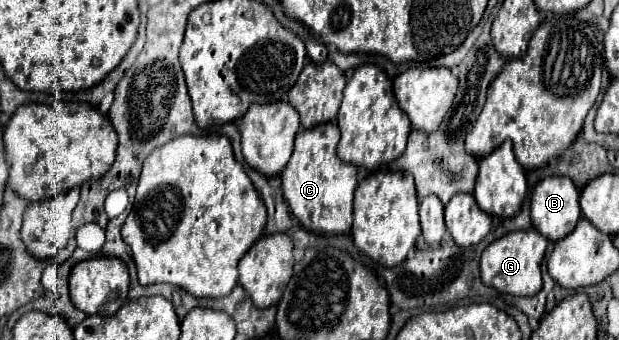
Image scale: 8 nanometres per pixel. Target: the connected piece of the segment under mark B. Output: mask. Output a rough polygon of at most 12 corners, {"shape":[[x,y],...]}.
{"shape":[[569,177],[531,193],[533,227],[557,243],[581,219]]}

